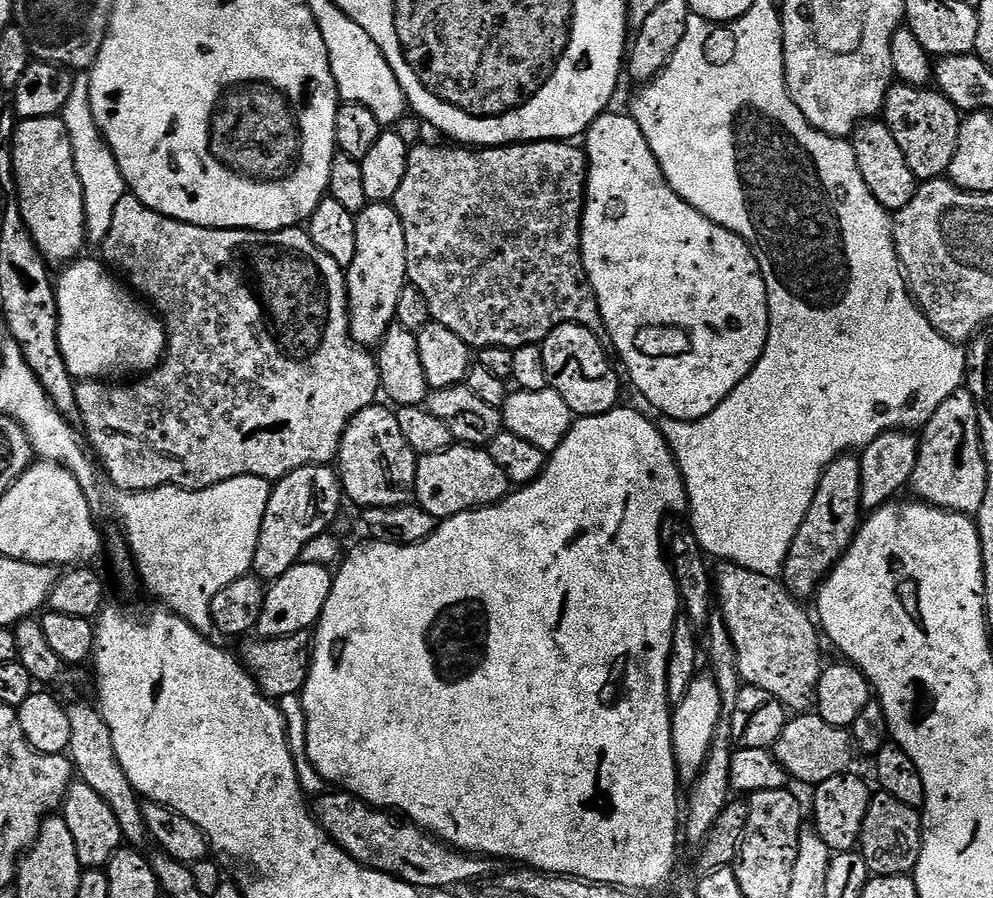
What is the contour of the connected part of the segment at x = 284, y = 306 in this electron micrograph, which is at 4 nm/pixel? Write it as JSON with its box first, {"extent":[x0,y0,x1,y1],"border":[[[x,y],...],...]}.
{"extent":[78,194,382,492],"border":[[[126,194],[114,209],[114,222],[110,226],[110,234],[106,234],[102,251],[105,261],[113,260],[128,275],[127,283],[155,309],[164,321],[164,330],[168,334],[164,358],[153,372],[124,383],[85,380],[78,388],[79,399],[86,405],[86,416],[96,420],[97,434],[112,436],[116,472],[120,475],[119,491],[145,492],[165,488],[167,484],[178,488],[209,488],[235,476],[260,476],[263,480],[275,482],[311,464],[331,465],[340,455],[342,434],[348,423],[359,412],[377,403],[382,392],[380,366],[377,357],[373,353],[371,356],[367,347],[357,344],[348,331],[345,269],[340,268],[334,258],[322,254],[303,227],[277,232],[252,232],[249,228],[203,228],[158,214],[147,208],[137,196]]]}

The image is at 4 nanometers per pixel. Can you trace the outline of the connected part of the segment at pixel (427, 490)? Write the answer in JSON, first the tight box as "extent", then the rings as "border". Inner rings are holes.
{"extent":[415,442,509,522],"border":[[[456,442],[451,448],[419,457],[416,461],[415,503],[426,509],[437,522],[449,520],[474,508],[497,504],[509,491],[506,474],[502,474],[498,462],[494,462],[488,451],[480,446]]]}

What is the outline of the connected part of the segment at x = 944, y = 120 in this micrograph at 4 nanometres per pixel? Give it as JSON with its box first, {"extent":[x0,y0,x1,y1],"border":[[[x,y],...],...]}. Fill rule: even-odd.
{"extent":[882,83,962,181],"border":[[[893,83],[884,99],[882,119],[888,125],[890,134],[894,134],[894,142],[898,142],[903,156],[906,157],[906,166],[910,166],[917,181],[938,180],[947,173],[950,162],[954,162],[954,150],[958,150],[958,134],[960,133],[962,113],[959,108],[954,107],[945,98],[943,92],[933,90],[928,86]]]}

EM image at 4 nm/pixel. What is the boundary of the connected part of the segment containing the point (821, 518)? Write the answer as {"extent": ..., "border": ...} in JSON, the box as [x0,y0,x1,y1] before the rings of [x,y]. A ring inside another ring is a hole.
{"extent":[782,455,862,597],"border":[[[855,455],[839,456],[837,460],[830,462],[830,466],[826,466],[816,487],[814,502],[810,502],[810,510],[806,510],[806,518],[802,526],[798,526],[798,534],[792,540],[784,563],[782,583],[793,596],[815,597],[824,577],[832,571],[846,549],[851,546],[862,523],[861,482],[862,470],[859,459]]]}

